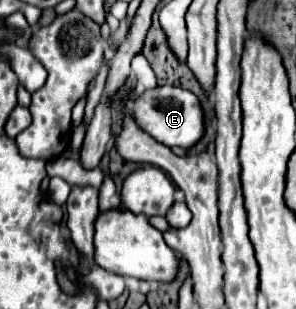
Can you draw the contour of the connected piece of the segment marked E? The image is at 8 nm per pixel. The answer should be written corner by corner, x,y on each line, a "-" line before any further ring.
156,86
152,90
140,92
134,102
132,116
146,134
150,134
156,142
168,148
182,146
188,150
202,138
204,132
204,114
198,98
192,92
182,90
178,86

